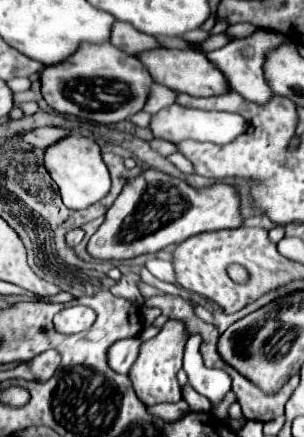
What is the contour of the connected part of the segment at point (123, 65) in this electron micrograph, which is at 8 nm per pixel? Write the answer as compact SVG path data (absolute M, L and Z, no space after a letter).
M81 44L65 64L45 66L41 72L41 94L53 110L97 124L115 124L139 112L151 84L147 68L113 44Z

